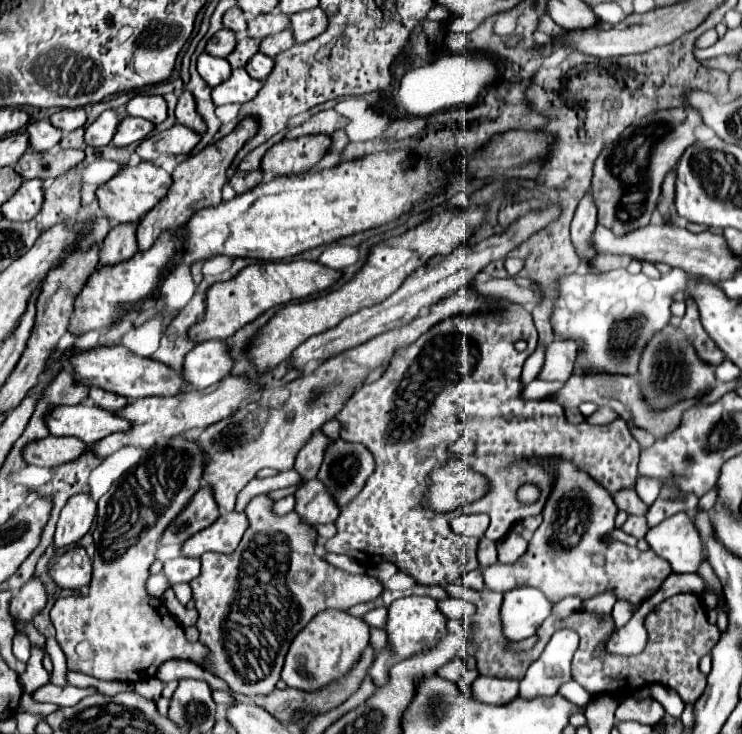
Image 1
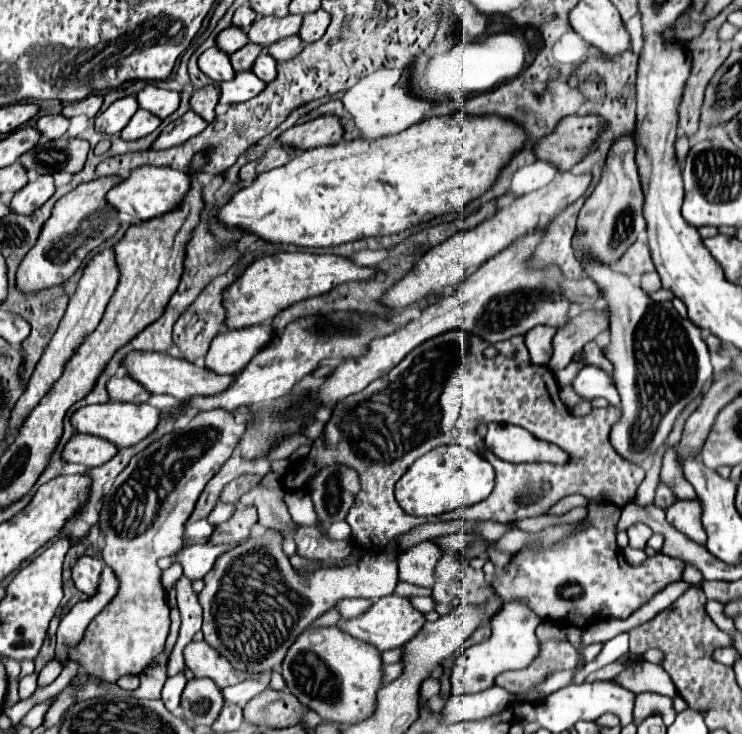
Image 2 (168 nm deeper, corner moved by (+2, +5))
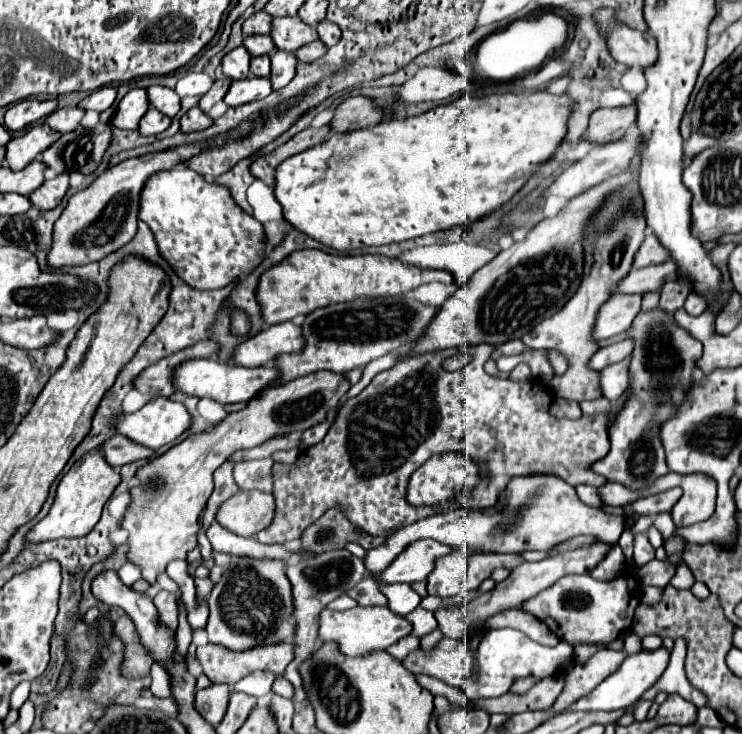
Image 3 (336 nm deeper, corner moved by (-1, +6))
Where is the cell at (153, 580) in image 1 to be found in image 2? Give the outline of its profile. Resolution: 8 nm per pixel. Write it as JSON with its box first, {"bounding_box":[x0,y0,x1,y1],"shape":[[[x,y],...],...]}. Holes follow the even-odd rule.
{"bounding_box":[162,563,183,591],"shape":[[[174,563],[171,567],[162,571],[162,584],[166,585],[166,591],[170,591],[170,587],[174,587],[176,581],[183,575],[182,566]]]}

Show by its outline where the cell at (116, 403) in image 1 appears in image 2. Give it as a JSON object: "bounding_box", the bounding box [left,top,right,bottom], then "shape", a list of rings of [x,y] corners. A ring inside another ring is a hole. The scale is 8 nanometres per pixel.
{"bounding_box":[108,377,146,403],"shape":[[[112,377],[108,381],[108,395],[112,401],[130,401],[130,403],[146,403],[146,389],[138,385],[132,377]]]}

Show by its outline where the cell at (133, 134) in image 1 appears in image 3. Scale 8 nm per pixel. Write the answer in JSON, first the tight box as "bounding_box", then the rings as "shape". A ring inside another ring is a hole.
{"bounding_box":[139,108,171,136],"shape":[[[149,108],[139,122],[139,134],[141,136],[155,136],[155,134],[161,134],[163,130],[167,130],[169,124],[171,124],[169,116],[157,112],[155,108]]]}

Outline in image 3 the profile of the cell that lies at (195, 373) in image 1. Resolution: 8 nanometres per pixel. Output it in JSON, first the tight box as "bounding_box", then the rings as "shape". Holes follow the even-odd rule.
{"bounding_box":[231,322,301,366],"shape":[[[281,322],[245,338],[239,346],[235,346],[231,362],[237,366],[265,366],[277,354],[301,352],[301,346],[301,326],[293,322]]]}

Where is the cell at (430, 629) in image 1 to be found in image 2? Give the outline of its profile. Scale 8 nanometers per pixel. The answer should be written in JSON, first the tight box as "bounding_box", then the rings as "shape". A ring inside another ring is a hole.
{"bounding_box":[336,595,424,651],"shape":[[[388,595],[388,597],[382,597],[382,599],[374,601],[372,607],[366,613],[362,613],[360,617],[340,619],[336,625],[344,633],[352,635],[354,639],[368,641],[374,647],[378,647],[380,651],[386,651],[386,649],[396,649],[396,647],[406,645],[406,641],[410,641],[418,633],[418,629],[422,629],[424,615],[420,611],[412,609],[412,605],[410,605],[408,599],[404,599],[400,595]]]}

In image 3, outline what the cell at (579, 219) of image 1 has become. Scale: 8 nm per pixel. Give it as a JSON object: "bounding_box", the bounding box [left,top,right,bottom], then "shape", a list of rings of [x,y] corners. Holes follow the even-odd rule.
{"bounding_box":[591,306,703,490],"shape":[[[659,306],[647,312],[641,310],[633,320],[627,338],[633,342],[633,352],[629,356],[627,400],[611,424],[609,454],[597,460],[591,468],[609,482],[621,482],[635,490],[669,472],[661,444],[661,424],[677,412],[677,406],[691,390],[693,368],[703,356],[703,344],[681,328],[673,314],[661,310]]]}

